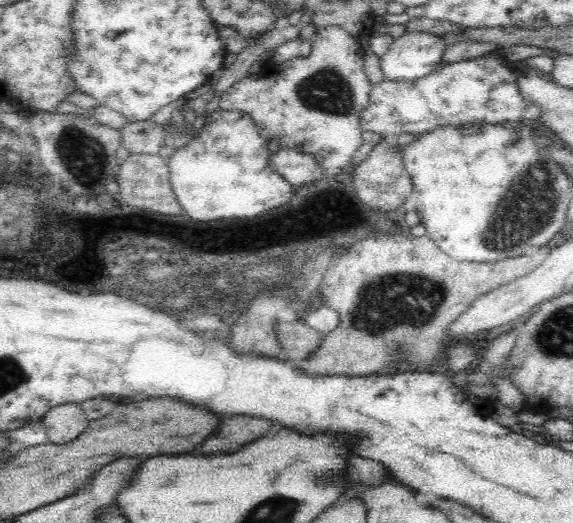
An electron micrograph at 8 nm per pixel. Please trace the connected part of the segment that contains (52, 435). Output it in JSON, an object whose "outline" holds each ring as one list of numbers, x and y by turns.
{"outline":[[61,403,42,417,47,436,54,445,75,440,88,427,89,421,77,403]]}

